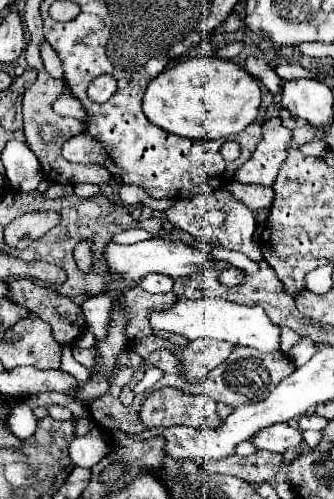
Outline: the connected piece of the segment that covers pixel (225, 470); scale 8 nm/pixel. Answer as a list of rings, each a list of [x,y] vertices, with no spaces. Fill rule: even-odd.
[[[256,451],[250,457],[228,457],[224,461],[208,461],[202,465],[208,473],[234,475],[248,483],[272,481],[274,475],[282,469],[282,455],[272,451]]]

